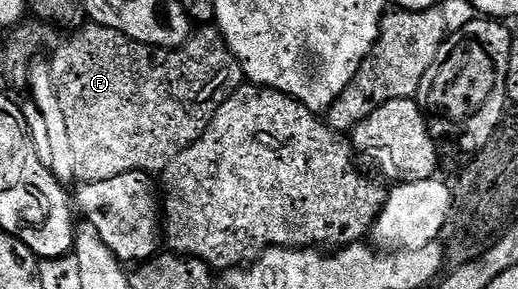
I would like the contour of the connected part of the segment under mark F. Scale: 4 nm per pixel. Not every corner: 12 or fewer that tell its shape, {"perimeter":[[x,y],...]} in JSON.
{"perimeter":[[89,23],[51,57],[77,173],[160,174],[243,84]]}

